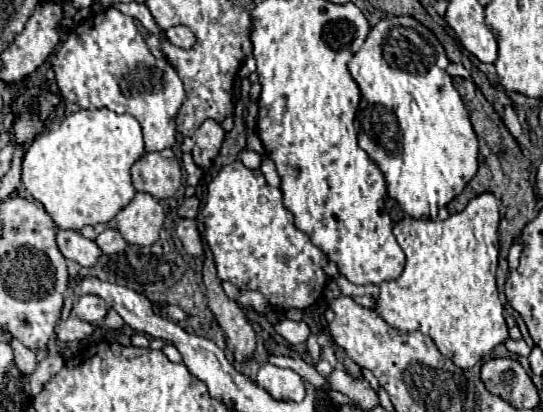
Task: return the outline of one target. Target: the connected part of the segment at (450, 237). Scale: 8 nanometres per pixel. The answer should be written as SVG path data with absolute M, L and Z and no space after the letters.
M485 192L475 196L467 208L459 214L449 216L443 222L403 218L393 228L393 234L403 248L407 262L405 270L393 282L381 282L379 300L375 310L381 318L397 330L419 330L433 340L443 358L449 358L455 366L467 370L473 368L485 354L497 344L509 338L507 324L503 318L503 304L497 292L496 270L499 261L499 206L493 194Z

